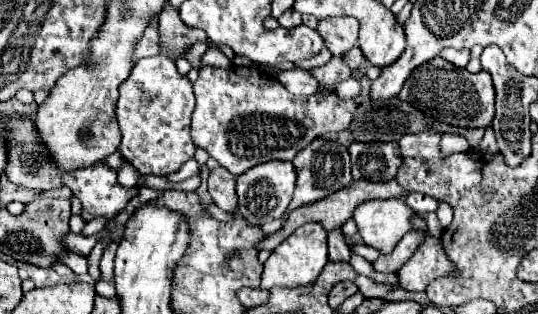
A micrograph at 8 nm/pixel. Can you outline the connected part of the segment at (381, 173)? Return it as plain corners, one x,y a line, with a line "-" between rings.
351,143
349,155
353,163
353,179
389,181
401,165
397,143

